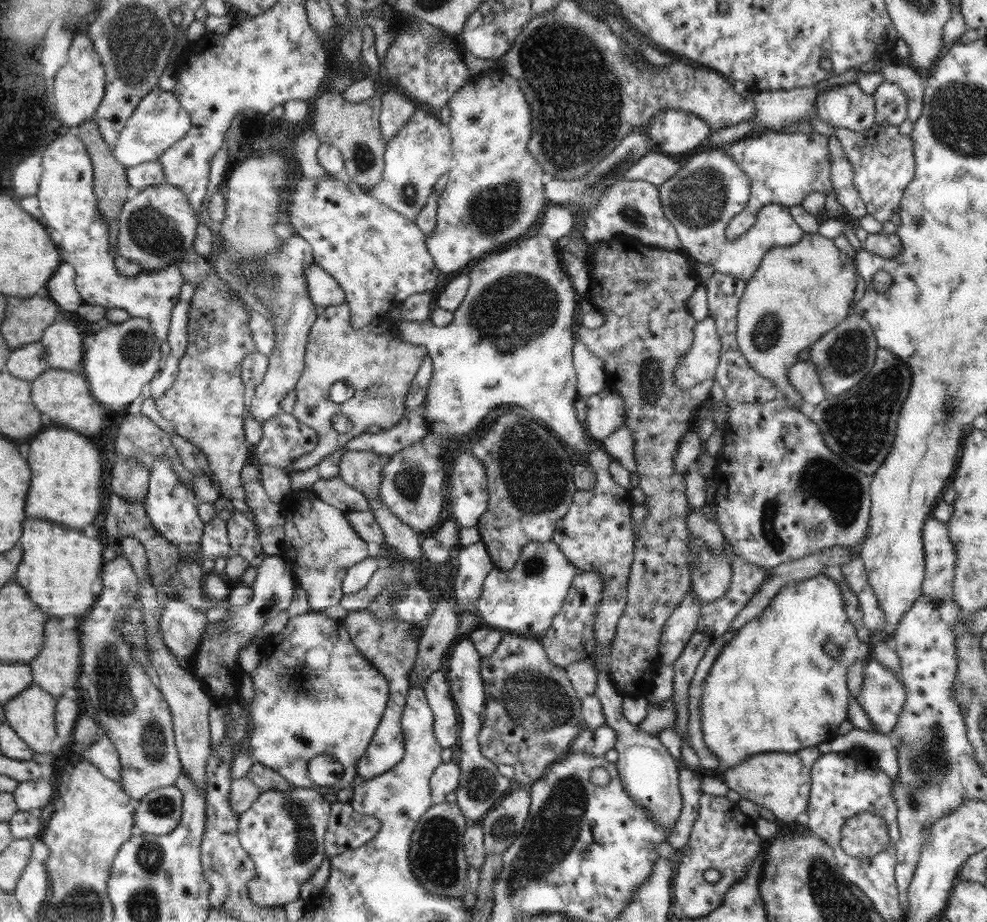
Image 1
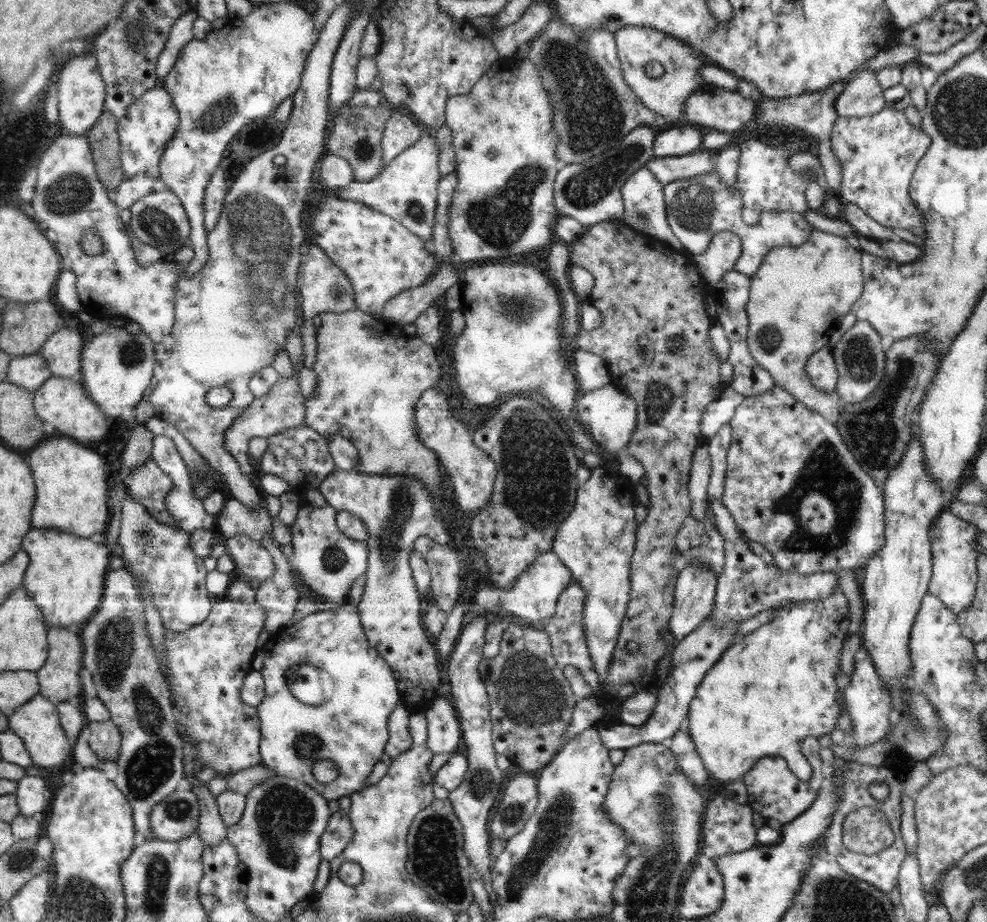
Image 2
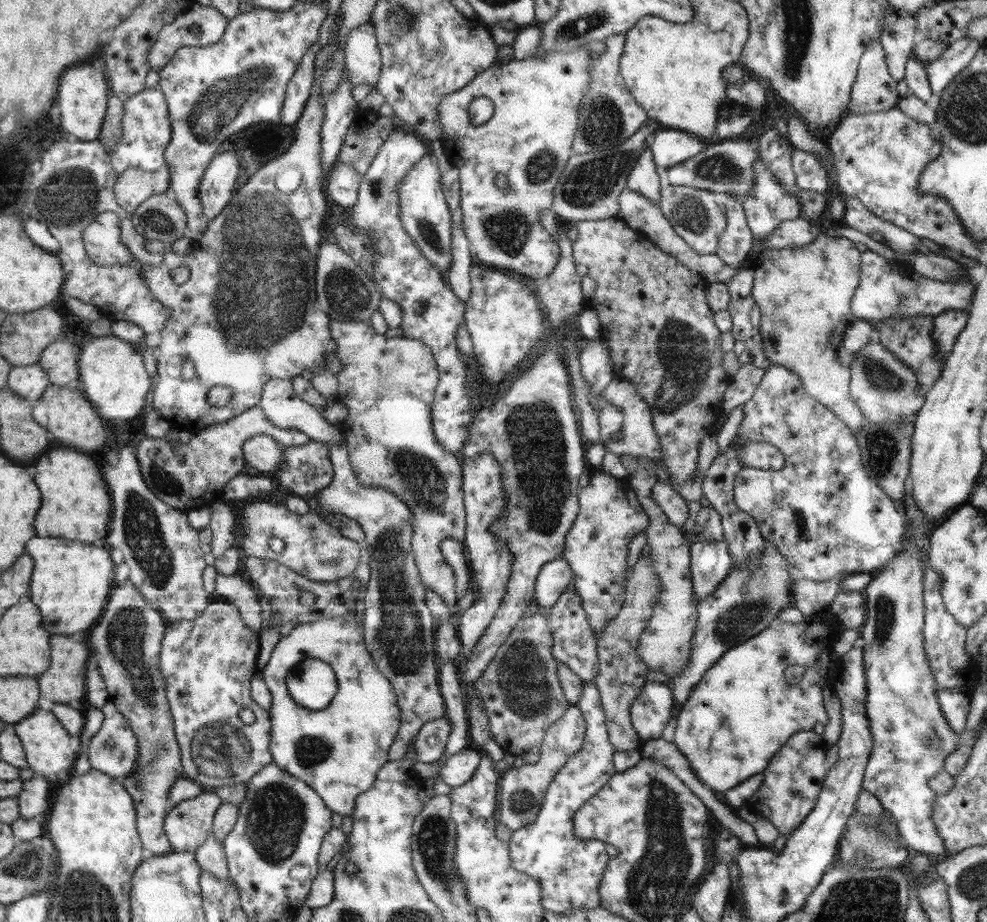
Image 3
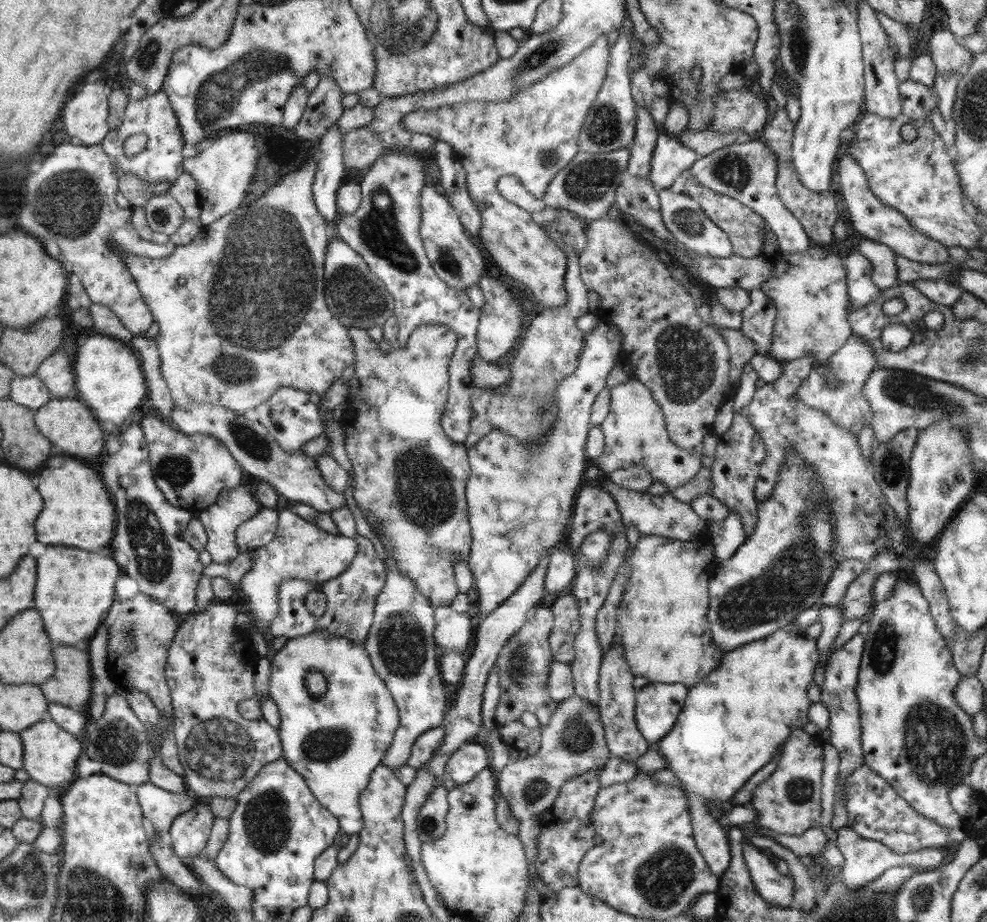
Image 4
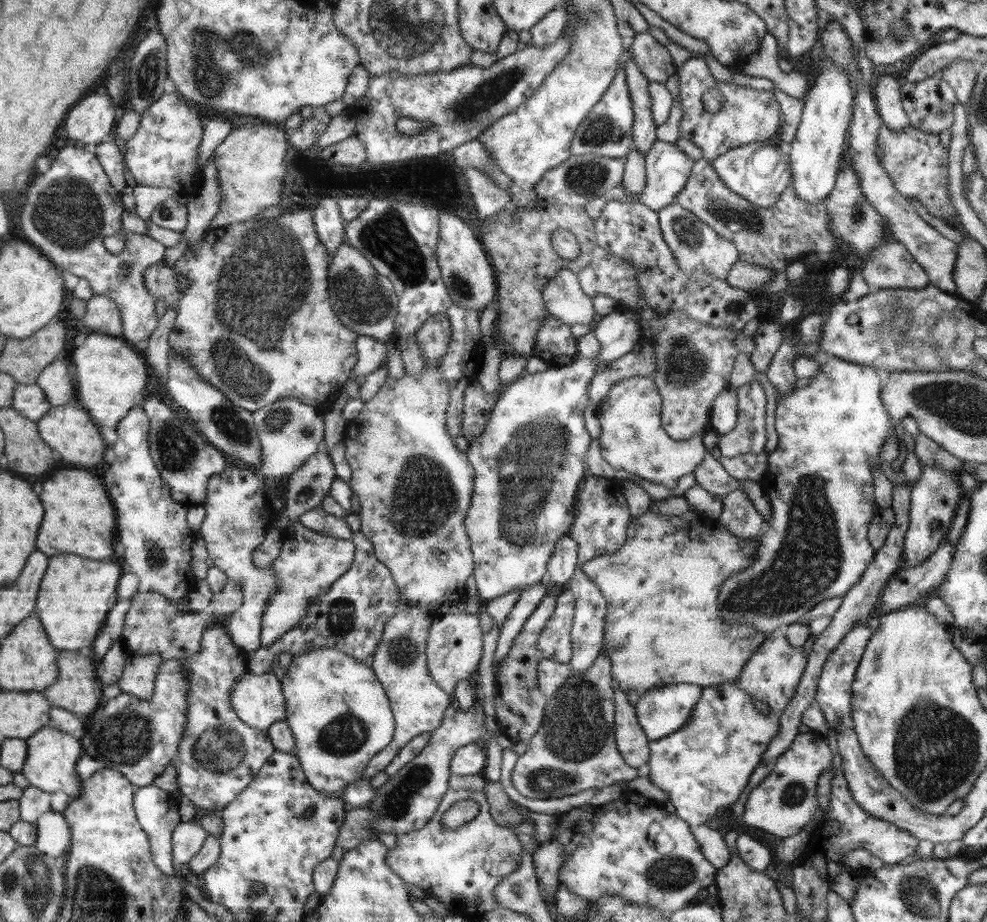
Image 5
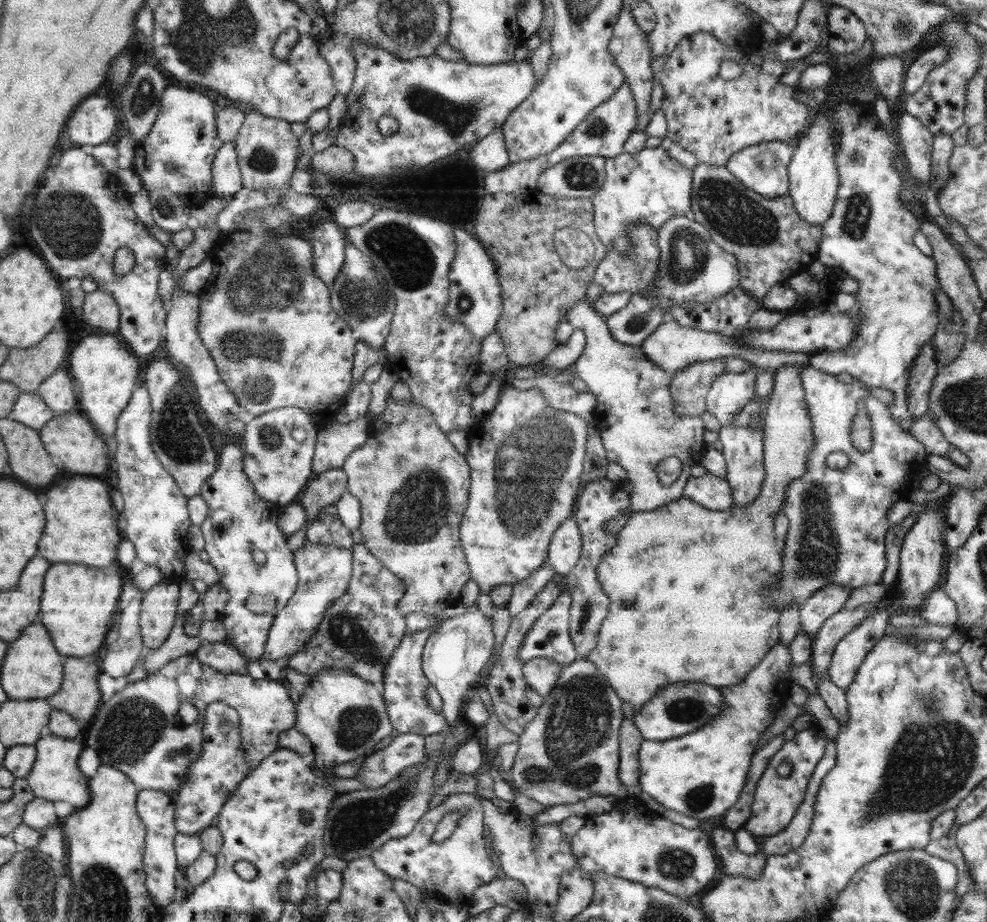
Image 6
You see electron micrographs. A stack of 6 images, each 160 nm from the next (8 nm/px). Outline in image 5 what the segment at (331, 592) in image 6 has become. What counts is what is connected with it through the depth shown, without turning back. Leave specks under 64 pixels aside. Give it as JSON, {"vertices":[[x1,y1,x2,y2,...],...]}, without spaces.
{"vertices":[[294,523,282,531,280,554,271,565,276,571,277,591,267,600,261,616,261,646,267,649,288,629,296,626,307,611,311,598,320,596,347,572,354,560,355,546,351,540,328,536,309,528,302,523]]}

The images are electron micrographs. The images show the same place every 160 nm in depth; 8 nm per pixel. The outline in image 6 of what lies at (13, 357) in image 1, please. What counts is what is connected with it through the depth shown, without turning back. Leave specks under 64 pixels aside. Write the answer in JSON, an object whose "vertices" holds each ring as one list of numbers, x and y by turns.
{"vertices":[[21,391,8,417,39,431,55,415,37,392]]}

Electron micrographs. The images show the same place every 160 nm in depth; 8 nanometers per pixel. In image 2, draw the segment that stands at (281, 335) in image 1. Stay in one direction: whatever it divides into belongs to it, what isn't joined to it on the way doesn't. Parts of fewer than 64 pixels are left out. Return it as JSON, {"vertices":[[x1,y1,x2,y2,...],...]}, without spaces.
{"vertices":[[278,378,273,389,264,396,255,398,250,405,239,414,231,427,224,433,224,448,236,459,242,474,247,477,252,467,252,457,249,454,249,442,252,438,268,438,274,434,282,434,286,429,304,425,305,397,300,393,299,378]]}

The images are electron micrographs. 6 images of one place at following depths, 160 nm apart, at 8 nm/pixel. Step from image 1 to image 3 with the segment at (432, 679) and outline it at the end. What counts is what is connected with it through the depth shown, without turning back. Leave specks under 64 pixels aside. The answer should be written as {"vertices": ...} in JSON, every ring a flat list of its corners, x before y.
{"vertices":[[445,716,425,722,413,742,417,760,431,763,444,756,450,731,451,724]]}

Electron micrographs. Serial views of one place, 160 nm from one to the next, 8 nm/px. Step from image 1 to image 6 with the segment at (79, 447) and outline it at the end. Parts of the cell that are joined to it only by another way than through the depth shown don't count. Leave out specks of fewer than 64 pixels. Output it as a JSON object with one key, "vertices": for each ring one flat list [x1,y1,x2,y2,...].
{"vertices":[[73,474,63,484,52,484,46,492,43,507,46,526,38,544,38,554,50,563,81,564,105,570,113,567,117,560,116,546,124,538,116,530,114,510,106,488,100,479,91,475]]}

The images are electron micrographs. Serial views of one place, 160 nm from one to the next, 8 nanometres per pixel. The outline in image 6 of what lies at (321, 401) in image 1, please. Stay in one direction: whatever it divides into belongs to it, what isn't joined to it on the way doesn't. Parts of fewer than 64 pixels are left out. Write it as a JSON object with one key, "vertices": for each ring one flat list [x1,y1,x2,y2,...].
{"vertices":[[388,399,380,419,385,420,384,430,372,428,376,420,370,420,370,436,364,445,357,446,344,461,347,491,361,504,362,542,366,548,394,576,405,584,406,590,397,604,402,616,411,612,436,614,458,604,464,584,471,580,470,570,463,551,459,526,469,501,471,472,465,455,460,454,439,430,432,413,413,400,401,403]]}

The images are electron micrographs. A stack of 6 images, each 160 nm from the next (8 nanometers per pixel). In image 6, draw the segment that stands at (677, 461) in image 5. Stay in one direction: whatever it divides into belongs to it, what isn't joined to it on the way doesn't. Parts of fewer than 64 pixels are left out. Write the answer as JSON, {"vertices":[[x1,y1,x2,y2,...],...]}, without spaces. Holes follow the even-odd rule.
{"vertices":[[586,300,578,301,565,320,586,336,586,346,579,360,571,367,597,398,595,420,607,454,608,462,617,462,627,472,631,482,630,508,624,514,607,522,607,531,616,535,635,512,656,510,683,496,683,488,690,475,690,468,701,464,702,451,709,446,704,442,705,427,700,416,679,416,673,410,669,384,673,376,646,359,641,347,624,345,614,340,606,323,606,317,593,309],[648,380,652,384,650,394,638,391,638,382],[674,455,682,462,680,476,670,486,664,486,657,477,656,469,664,458]]}

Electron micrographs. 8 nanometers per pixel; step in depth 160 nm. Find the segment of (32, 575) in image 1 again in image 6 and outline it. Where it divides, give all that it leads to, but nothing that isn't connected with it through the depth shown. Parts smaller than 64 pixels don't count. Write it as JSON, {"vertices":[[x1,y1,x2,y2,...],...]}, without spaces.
{"vertices":[[54,563,48,567,44,579,44,596,40,600,38,622,46,626,51,642,56,650,64,656,88,659,92,653,99,653,107,645,104,642,106,632,114,627,116,606,122,592,122,578,115,569]]}

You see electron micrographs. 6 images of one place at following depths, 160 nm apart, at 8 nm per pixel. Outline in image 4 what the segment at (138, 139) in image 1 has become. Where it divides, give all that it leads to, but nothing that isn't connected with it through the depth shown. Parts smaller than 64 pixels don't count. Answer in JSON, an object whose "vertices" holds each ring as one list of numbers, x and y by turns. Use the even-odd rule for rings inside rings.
{"vertices":[[162,90,142,100,129,99,120,126,111,130,100,145,104,152,120,165,124,173,134,173,149,185,158,181,170,181,173,184,184,172,183,160,189,153,185,148,176,113,172,110,168,96],[140,132,148,137,145,148,132,157,126,157,122,149,124,141,128,136,140,134]]}

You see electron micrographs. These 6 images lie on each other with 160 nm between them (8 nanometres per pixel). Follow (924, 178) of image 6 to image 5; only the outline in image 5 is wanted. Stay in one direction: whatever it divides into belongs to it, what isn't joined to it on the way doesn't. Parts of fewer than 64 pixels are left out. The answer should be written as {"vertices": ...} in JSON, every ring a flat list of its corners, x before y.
{"vertices":[[883,73,872,85,874,101,883,124,895,131,901,131,910,125,910,119,900,101,902,80,897,75]]}

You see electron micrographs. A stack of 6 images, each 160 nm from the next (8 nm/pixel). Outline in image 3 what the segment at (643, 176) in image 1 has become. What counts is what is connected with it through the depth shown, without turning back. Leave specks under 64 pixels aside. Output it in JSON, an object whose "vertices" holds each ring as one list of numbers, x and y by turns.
{"vertices":[[739,137,704,148,691,159,669,166,666,174,671,185,703,188,713,193,726,193,728,196,732,194,742,202,755,183,753,164,756,161,760,161,759,150,754,150,746,139]]}

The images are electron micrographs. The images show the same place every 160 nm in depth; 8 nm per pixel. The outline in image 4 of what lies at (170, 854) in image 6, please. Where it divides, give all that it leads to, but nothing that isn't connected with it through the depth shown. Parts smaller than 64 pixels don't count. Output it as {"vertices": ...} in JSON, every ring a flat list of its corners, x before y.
{"vertices":[[150,782,140,785,136,796,142,816,153,827,154,840,168,832,180,814,194,807,194,800,188,794,172,794]]}

